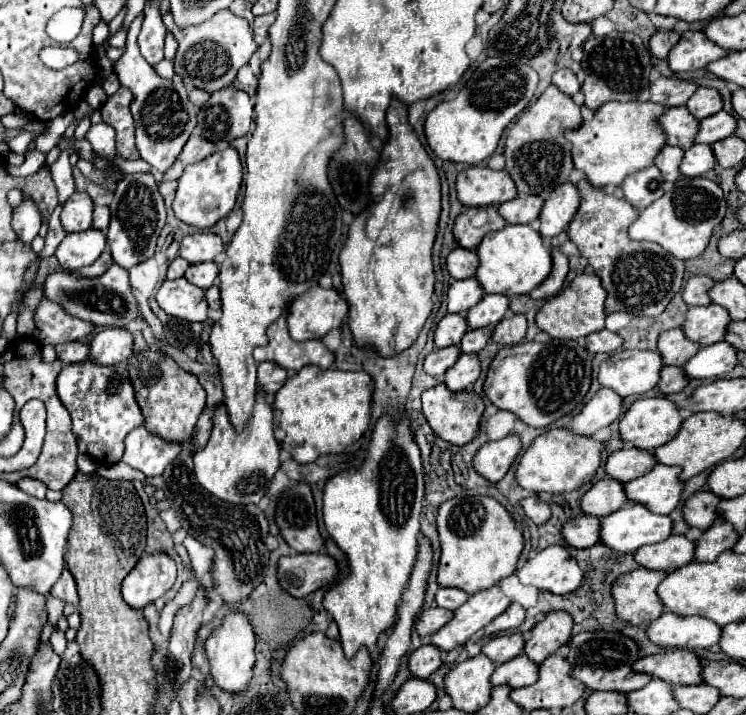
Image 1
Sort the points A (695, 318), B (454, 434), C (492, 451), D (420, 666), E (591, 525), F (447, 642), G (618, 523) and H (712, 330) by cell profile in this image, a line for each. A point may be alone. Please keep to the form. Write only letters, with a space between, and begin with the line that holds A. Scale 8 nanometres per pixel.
A H
B
C
D
E
F
G

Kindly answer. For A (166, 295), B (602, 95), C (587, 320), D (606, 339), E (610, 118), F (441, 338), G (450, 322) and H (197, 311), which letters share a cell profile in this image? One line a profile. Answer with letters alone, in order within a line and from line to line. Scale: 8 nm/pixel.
A H
B
C
D
E
F G

